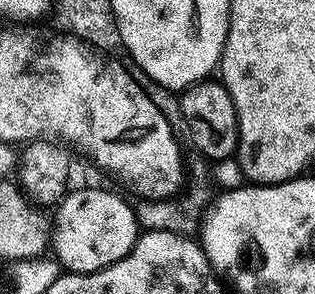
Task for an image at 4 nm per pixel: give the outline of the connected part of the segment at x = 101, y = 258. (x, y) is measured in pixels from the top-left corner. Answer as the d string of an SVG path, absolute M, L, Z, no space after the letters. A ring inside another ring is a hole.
M104 186L69 191L56 204L55 211L57 216L54 214L51 219L51 251L56 262L60 266L62 263L69 273L86 275L127 257L139 234L139 215L129 208L127 200Z

